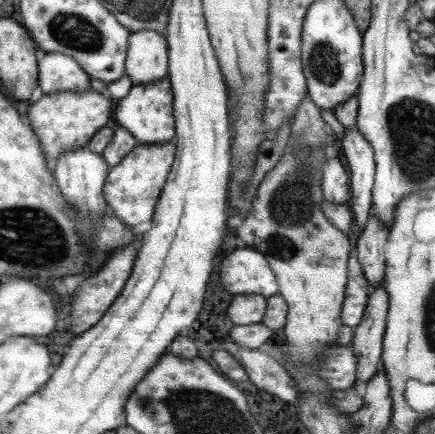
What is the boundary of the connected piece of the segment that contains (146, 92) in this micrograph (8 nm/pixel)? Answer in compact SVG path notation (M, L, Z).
M170 77L150 84L133 84L128 96L116 107L116 122L126 128L140 145L168 143L175 138L174 89Z

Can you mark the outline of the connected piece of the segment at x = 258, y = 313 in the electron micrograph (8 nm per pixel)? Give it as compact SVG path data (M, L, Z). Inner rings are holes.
M260 294L234 295L228 307L230 320L238 326L263 323L267 298Z

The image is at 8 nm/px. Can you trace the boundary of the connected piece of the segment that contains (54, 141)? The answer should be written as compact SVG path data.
M91 87L84 92L74 90L40 96L31 102L27 113L28 120L32 120L32 129L35 130L44 152L48 154L48 160L52 160L53 165L64 152L72 148L82 148L90 143L100 128L106 126L110 114L112 114L112 102L104 98L101 87L99 89Z

